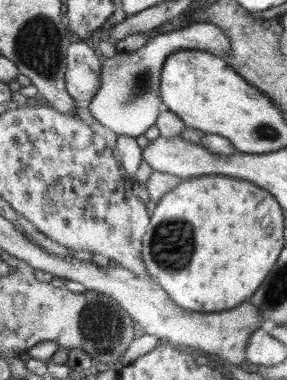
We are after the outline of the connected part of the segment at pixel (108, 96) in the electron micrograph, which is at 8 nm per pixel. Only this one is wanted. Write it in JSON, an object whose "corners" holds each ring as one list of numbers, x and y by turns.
{"corners":[[196,22,177,31,155,35,133,52,117,52,101,60,101,86,91,102,84,104,91,116,118,135,136,138,156,122,164,104,160,99,160,80,166,56,181,49,199,49,218,57,230,54,227,35,215,24]]}

